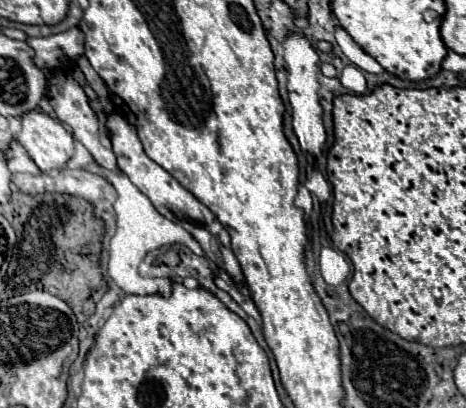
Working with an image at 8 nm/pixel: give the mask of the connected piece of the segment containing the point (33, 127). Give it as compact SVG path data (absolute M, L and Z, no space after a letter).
M36 109L22 115L18 141L42 171L60 169L74 155L72 133L58 119Z

